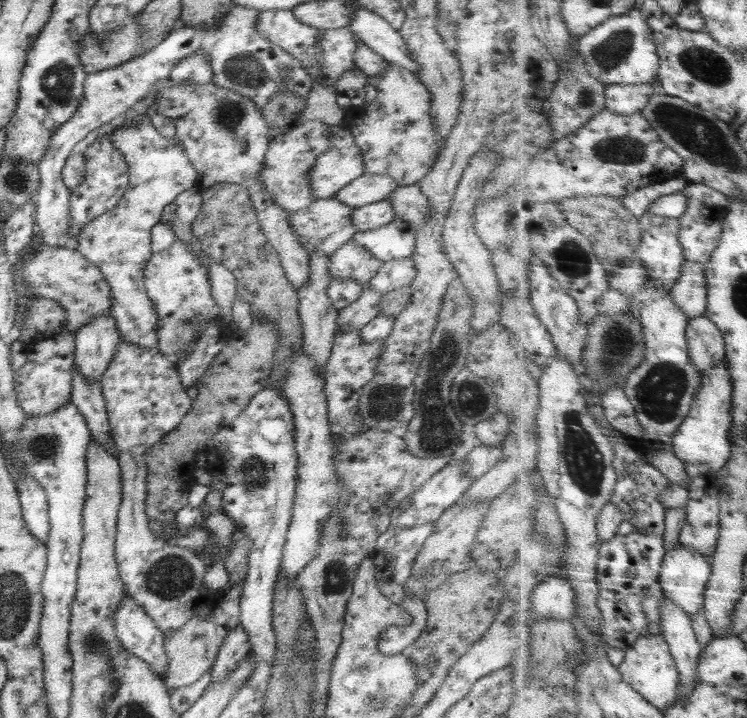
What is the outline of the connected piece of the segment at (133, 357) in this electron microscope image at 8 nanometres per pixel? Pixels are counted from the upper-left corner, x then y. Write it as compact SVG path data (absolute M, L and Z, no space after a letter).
M120 340L116 354L99 382L109 416L111 439L116 445L121 468L122 502L115 536L118 574L128 595L144 607L144 613L166 634L187 624L194 615L196 605L207 597L202 579L209 563L197 553L154 538L145 503L145 454L153 444L160 442L165 434L181 424L193 398L188 396L187 389L181 383L175 359L164 356L158 349L144 348L128 341Z

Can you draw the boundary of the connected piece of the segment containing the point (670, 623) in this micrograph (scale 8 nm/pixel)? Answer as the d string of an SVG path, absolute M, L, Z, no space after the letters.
M670 596L662 602L662 607L665 612L661 624L664 626L663 635L669 642L674 658L677 659L678 670L681 671L680 698L687 701L700 682L698 667L703 649L692 624L692 616Z

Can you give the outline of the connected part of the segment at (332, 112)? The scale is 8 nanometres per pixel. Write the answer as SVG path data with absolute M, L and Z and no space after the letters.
M314 83L307 99L303 102L306 104L302 110L303 122L318 120L328 126L346 128L344 125L346 109L337 104L336 92L332 86Z

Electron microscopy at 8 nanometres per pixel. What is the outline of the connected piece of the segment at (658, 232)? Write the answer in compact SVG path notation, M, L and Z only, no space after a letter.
M648 212L640 219L641 227L644 230L644 242L637 250L636 258L645 262L647 270L649 270L649 274L652 274L653 282L656 282L657 286L666 286L669 287L669 290L673 290L688 262L685 257L685 247L681 243L683 223L680 218L658 216Z

